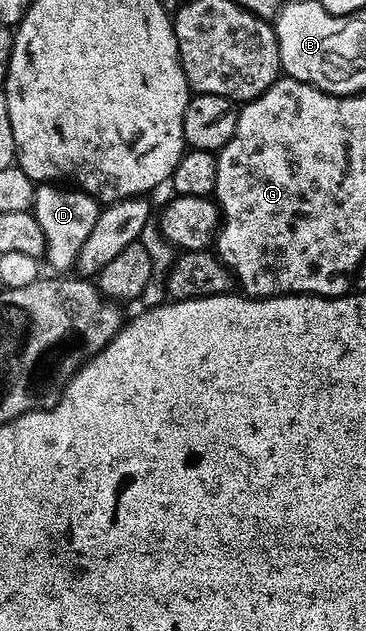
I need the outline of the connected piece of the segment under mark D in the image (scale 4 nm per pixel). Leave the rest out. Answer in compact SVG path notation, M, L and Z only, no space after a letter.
M52 183L38 185L34 189L31 212L39 221L40 228L43 229L46 261L57 269L54 271L67 272L76 265L78 254L95 226L101 206L96 198L80 188L59 186L62 185Z

